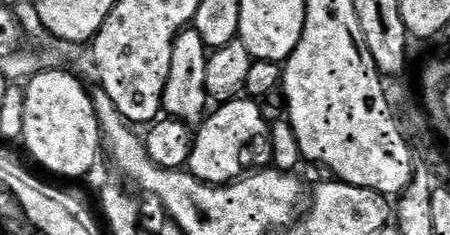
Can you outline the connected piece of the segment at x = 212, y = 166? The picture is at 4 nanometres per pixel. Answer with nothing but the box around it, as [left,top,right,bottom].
[186,98,272,186]

